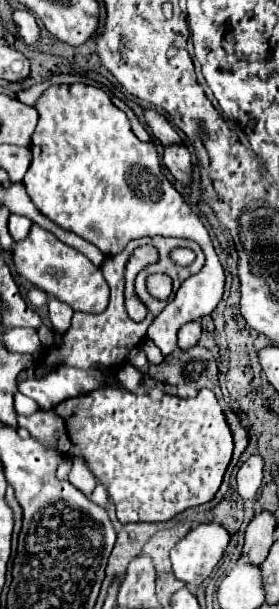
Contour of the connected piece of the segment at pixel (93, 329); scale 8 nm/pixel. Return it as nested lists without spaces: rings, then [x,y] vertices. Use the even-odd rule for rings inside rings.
[[[142,237],[142,239],[130,241],[130,243],[124,247],[122,253],[118,253],[118,255],[114,255],[114,257],[108,257],[108,259],[104,261],[104,265],[102,265],[104,279],[106,279],[108,285],[110,285],[110,303],[108,303],[106,311],[102,311],[102,313],[98,313],[98,315],[74,313],[72,323],[70,323],[70,329],[62,335],[60,345],[48,347],[48,349],[44,351],[44,355],[42,355],[42,357],[46,359],[46,355],[52,353],[52,357],[54,357],[56,361],[42,361],[42,359],[40,359],[40,365],[38,365],[40,371],[44,371],[44,373],[48,375],[48,373],[52,373],[56,367],[60,367],[60,363],[66,365],[66,367],[78,367],[78,369],[92,369],[92,367],[96,367],[96,369],[100,369],[100,371],[110,371],[112,365],[122,365],[122,363],[126,361],[130,349],[134,349],[134,347],[140,345],[140,341],[146,337],[146,331],[148,331],[148,327],[152,325],[152,321],[154,321],[154,319],[162,313],[162,309],[168,305],[168,301],[156,301],[156,305],[150,303],[150,305],[148,305],[148,315],[146,315],[146,319],[140,321],[140,323],[132,321],[132,319],[126,315],[126,309],[124,309],[124,273],[122,273],[122,271],[124,271],[126,259],[128,259],[128,255],[134,251],[134,247],[140,247],[140,245],[144,245],[144,243],[154,245],[154,247],[158,249],[158,257],[160,257],[158,261],[166,261],[166,263],[170,261],[170,259],[168,259],[168,253],[170,253],[174,247],[194,249],[196,259],[194,259],[194,263],[188,265],[188,267],[176,267],[172,261],[170,261],[170,265],[166,265],[166,267],[160,267],[160,265],[156,267],[156,271],[166,273],[166,275],[172,277],[172,281],[174,281],[172,295],[178,291],[178,287],[182,285],[184,279],[188,279],[190,275],[196,275],[196,273],[202,269],[202,265],[204,265],[204,253],[202,253],[200,245],[194,243],[194,241],[190,241],[190,239]]]

